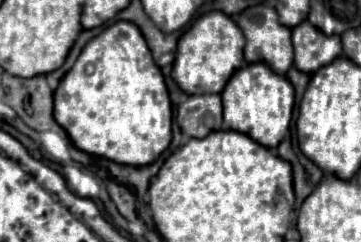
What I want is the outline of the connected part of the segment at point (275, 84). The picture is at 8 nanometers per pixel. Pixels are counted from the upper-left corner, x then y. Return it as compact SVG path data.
M254 63L232 73L222 95L224 127L240 131L264 147L278 147L286 135L294 109L294 87L284 77L274 73L268 65Z

